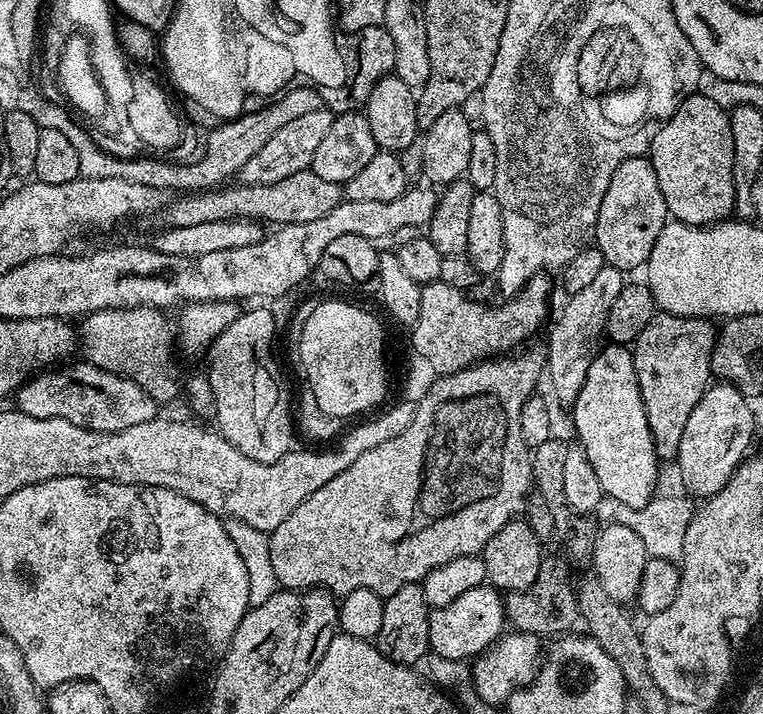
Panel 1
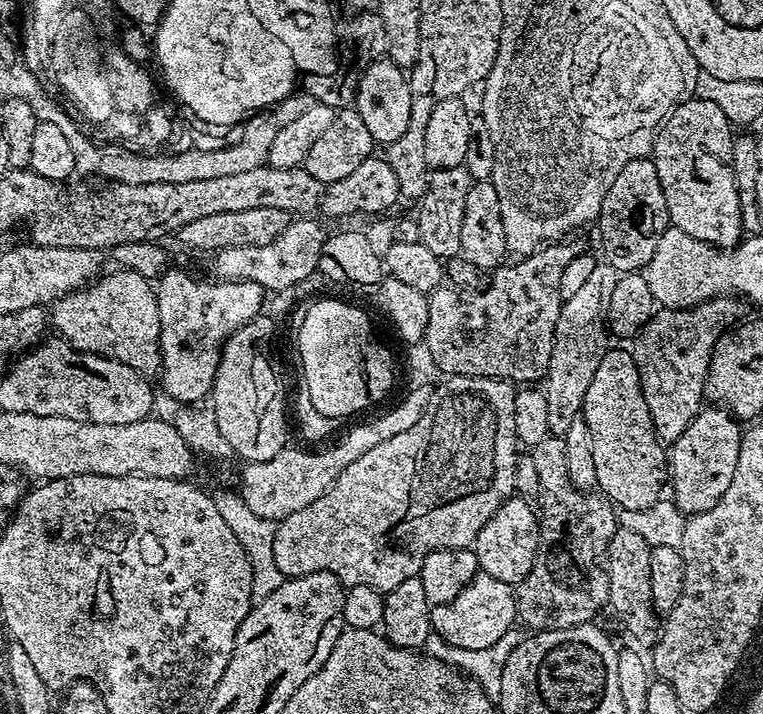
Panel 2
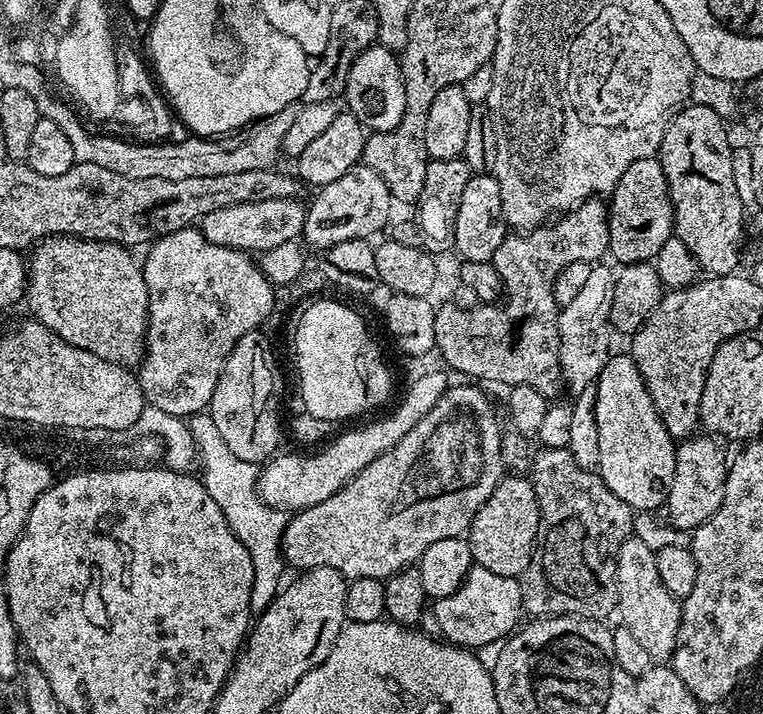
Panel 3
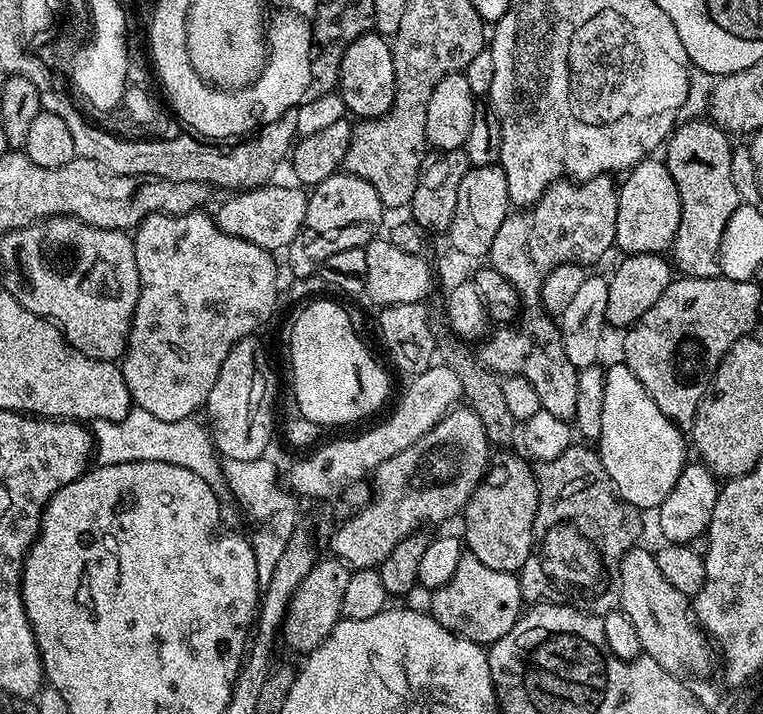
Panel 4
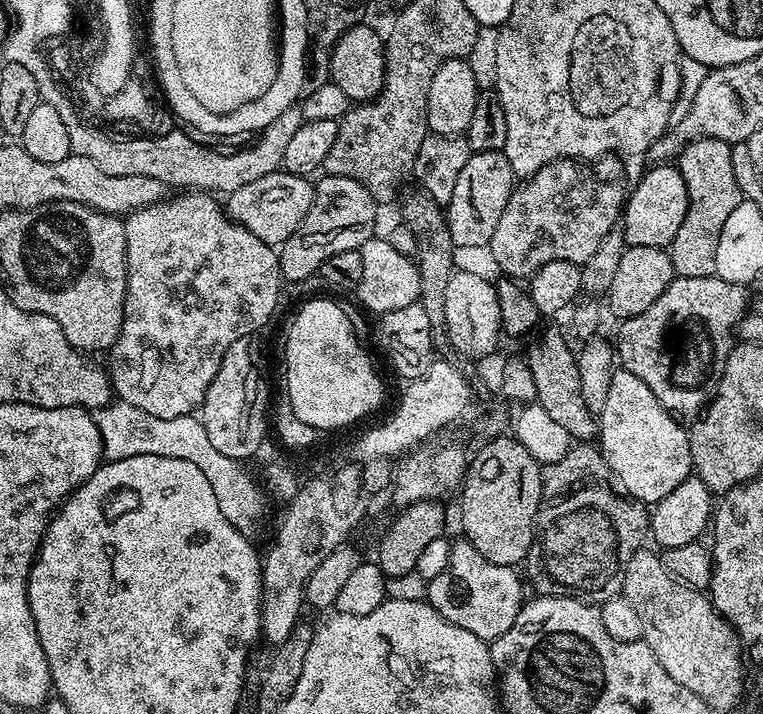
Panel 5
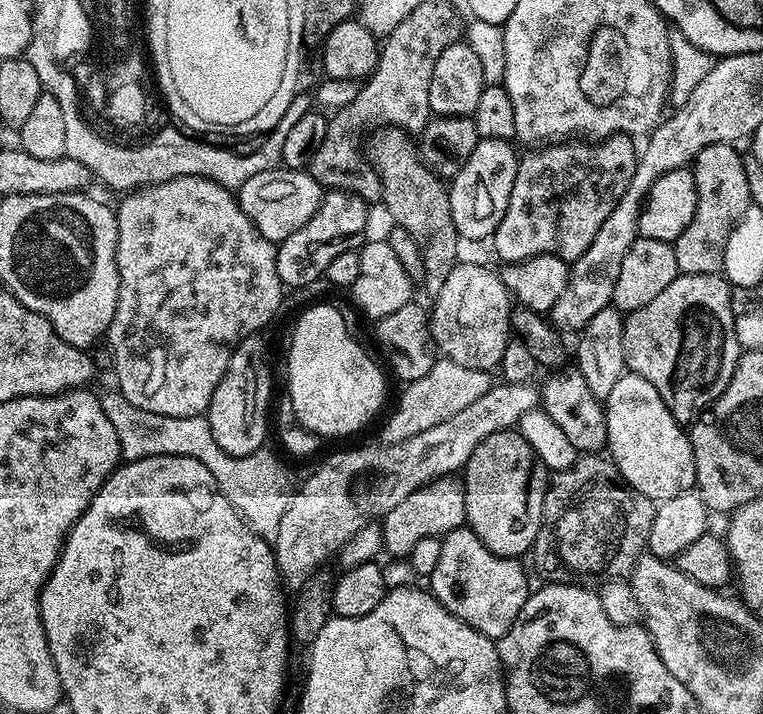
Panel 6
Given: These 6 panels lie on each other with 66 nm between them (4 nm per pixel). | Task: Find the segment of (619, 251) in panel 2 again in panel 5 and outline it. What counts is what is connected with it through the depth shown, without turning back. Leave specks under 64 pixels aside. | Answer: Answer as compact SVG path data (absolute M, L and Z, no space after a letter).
M660 162L627 193L622 213L625 245L654 246L667 249L674 242L674 234L682 230L682 218L688 213L688 187L679 167L672 162Z

